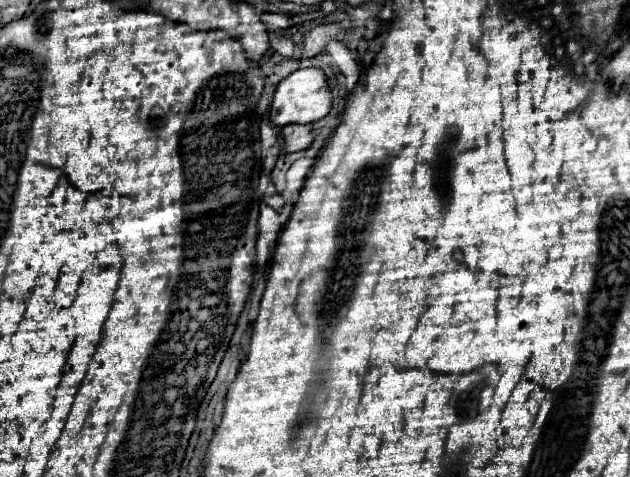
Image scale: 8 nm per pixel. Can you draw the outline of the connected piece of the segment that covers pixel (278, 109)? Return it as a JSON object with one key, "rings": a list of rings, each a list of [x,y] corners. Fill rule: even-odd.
{"rings":[[[304,67],[294,73],[290,73],[280,85],[276,87],[274,99],[272,99],[272,111],[270,121],[278,127],[290,125],[290,123],[312,123],[322,117],[326,117],[332,109],[332,93],[328,87],[328,77],[320,67]]]}

